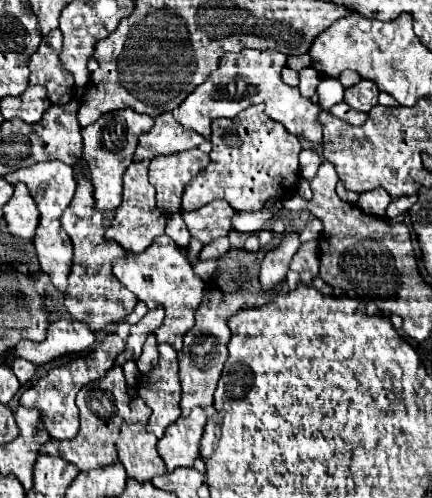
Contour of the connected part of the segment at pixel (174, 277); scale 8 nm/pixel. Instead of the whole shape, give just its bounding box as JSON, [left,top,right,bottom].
[114,235,204,351]

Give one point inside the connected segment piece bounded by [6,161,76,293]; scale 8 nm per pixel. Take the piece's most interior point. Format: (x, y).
(52, 185)

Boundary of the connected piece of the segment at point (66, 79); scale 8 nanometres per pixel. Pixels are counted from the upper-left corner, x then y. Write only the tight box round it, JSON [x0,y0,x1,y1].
[30,29,74,105]

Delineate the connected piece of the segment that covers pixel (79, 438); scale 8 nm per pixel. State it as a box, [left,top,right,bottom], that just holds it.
[40,367,130,471]

